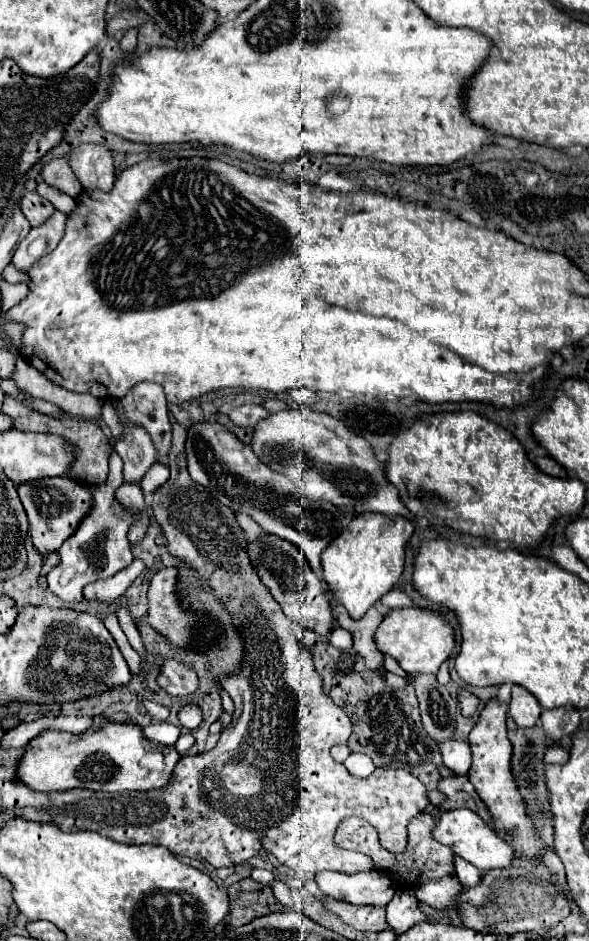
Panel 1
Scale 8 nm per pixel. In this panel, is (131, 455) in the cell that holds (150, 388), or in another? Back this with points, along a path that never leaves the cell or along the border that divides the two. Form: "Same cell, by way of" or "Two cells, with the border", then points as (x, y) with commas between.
Two cells, with the border (121, 398), (128, 419), (143, 425), (154, 440), (154, 445), (157, 449), (157, 462)

